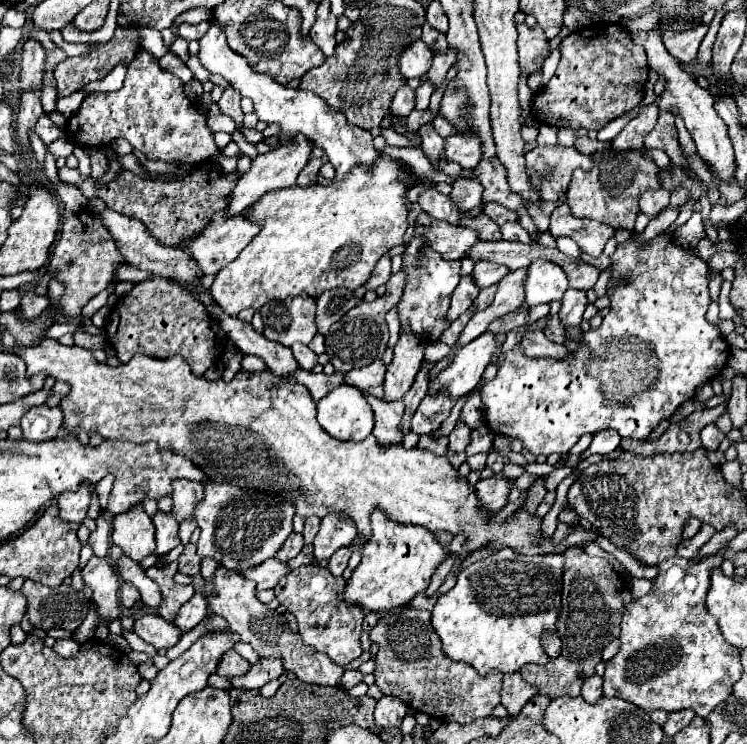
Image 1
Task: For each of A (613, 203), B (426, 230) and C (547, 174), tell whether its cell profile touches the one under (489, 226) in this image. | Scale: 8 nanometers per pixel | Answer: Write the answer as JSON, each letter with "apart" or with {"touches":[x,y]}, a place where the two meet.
{"A":"apart","B":{"touches":[472,229]},"C":"apart"}

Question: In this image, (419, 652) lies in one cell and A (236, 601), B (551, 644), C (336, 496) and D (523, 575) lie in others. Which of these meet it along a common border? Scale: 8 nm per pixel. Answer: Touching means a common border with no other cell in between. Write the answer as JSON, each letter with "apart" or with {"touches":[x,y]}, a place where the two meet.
{"A":"apart","B":"apart","C":"apart","D":{"touches":[453,659]}}

